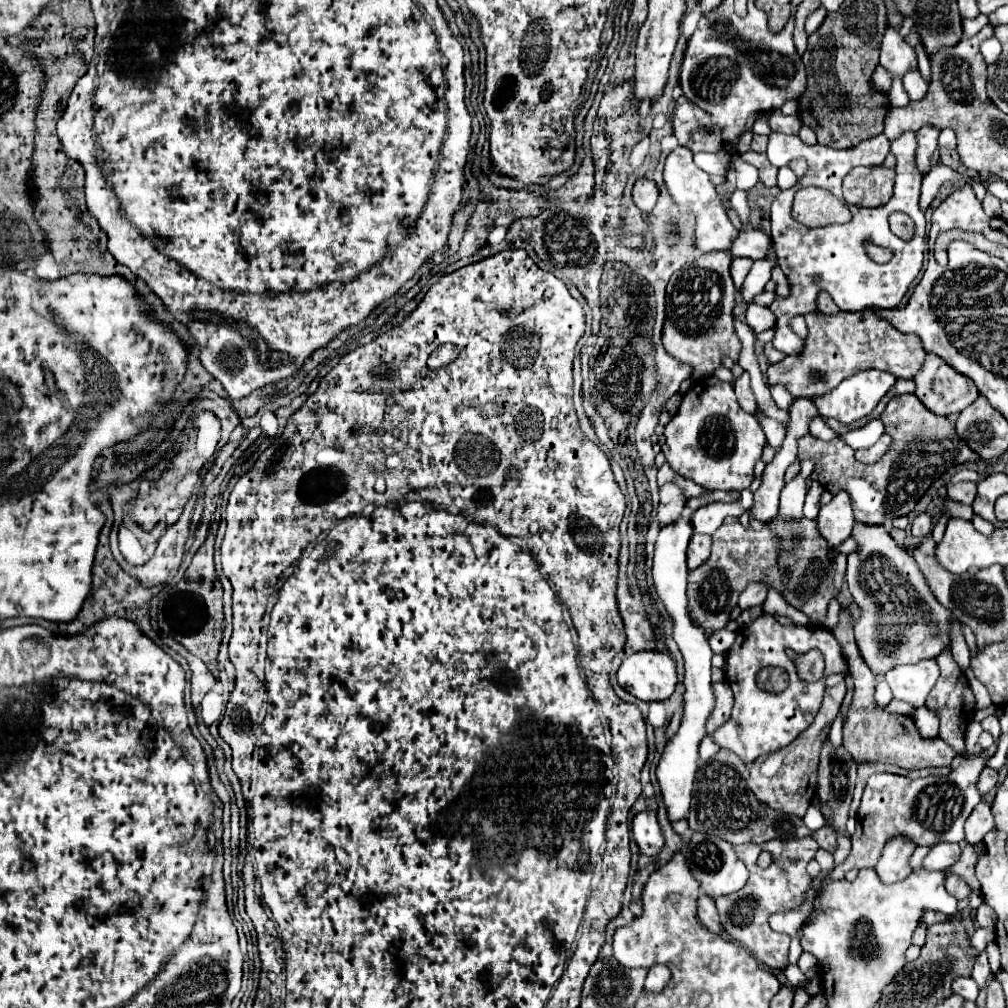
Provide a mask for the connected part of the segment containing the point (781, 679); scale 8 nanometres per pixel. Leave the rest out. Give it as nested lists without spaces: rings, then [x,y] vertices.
[[[764,668],[758,672],[758,678],[756,678],[758,686],[766,692],[782,692],[786,688],[786,682],[788,682],[788,674],[780,668]]]

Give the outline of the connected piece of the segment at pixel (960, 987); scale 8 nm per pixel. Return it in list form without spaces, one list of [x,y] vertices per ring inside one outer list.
[[[958,978],[958,984],[954,984],[952,990],[954,990],[956,994],[960,994],[962,998],[972,1000],[972,1002],[976,1002],[976,998],[978,998],[978,994],[980,994],[980,988],[976,986],[976,982],[974,982],[972,978]]]

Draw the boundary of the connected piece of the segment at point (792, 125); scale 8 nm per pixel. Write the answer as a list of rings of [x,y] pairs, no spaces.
[[[780,110],[768,112],[768,124],[772,132],[784,132],[787,135],[798,135],[798,130],[802,125],[799,116],[786,116]]]

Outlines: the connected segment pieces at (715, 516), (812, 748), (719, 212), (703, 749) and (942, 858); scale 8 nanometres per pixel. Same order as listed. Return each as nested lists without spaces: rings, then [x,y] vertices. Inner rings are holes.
[[[744,490],[742,492],[742,500],[738,500],[738,502],[730,502],[730,504],[714,502],[714,504],[698,508],[692,514],[692,526],[694,526],[694,530],[702,532],[702,534],[714,534],[720,528],[720,524],[724,522],[724,518],[728,518],[728,516],[740,518],[746,510],[750,510],[752,496],[754,494],[750,490]]]
[[[845,682],[832,686],[832,688],[826,688],[824,692],[824,700],[822,700],[822,706],[812,722],[812,726],[802,732],[790,746],[778,750],[776,754],[782,758],[782,764],[778,768],[778,772],[768,778],[760,772],[760,760],[756,760],[750,768],[750,790],[756,794],[756,798],[764,804],[768,804],[770,808],[774,810],[780,810],[784,814],[794,814],[798,818],[804,818],[812,798],[816,796],[816,788],[818,788],[818,756],[820,756],[820,748],[822,748],[822,742],[842,706],[842,700],[846,694]]]
[[[678,146],[666,158],[664,180],[666,180],[666,186],[668,186],[668,192],[670,192],[672,200],[676,204],[688,206],[696,216],[696,248],[700,252],[712,252],[716,248],[730,248],[732,242],[738,238],[738,230],[728,220],[728,216],[724,212],[724,206],[722,206],[722,202],[716,194],[716,188],[710,182],[710,176],[704,174],[704,170],[700,170],[694,164],[690,150],[686,150],[684,146]]]
[[[708,734],[699,746],[699,756],[701,761],[706,763],[708,760],[712,760],[712,756],[714,756],[718,750],[720,750],[720,746],[718,746],[718,744],[714,744],[714,742],[712,742],[712,736]]]
[[[942,842],[930,850],[930,854],[924,858],[922,864],[926,864],[928,870],[948,870],[960,858],[960,854],[962,852],[958,844]]]

